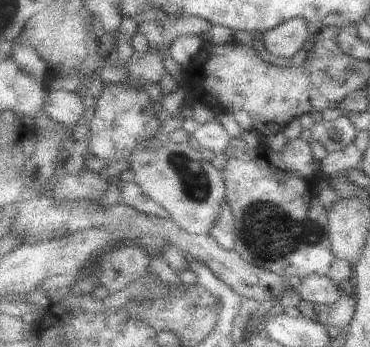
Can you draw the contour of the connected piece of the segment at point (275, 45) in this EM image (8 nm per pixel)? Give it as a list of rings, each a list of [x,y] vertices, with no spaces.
[[[294,18],[264,33],[265,45],[276,57],[294,57],[310,39],[309,21]]]

